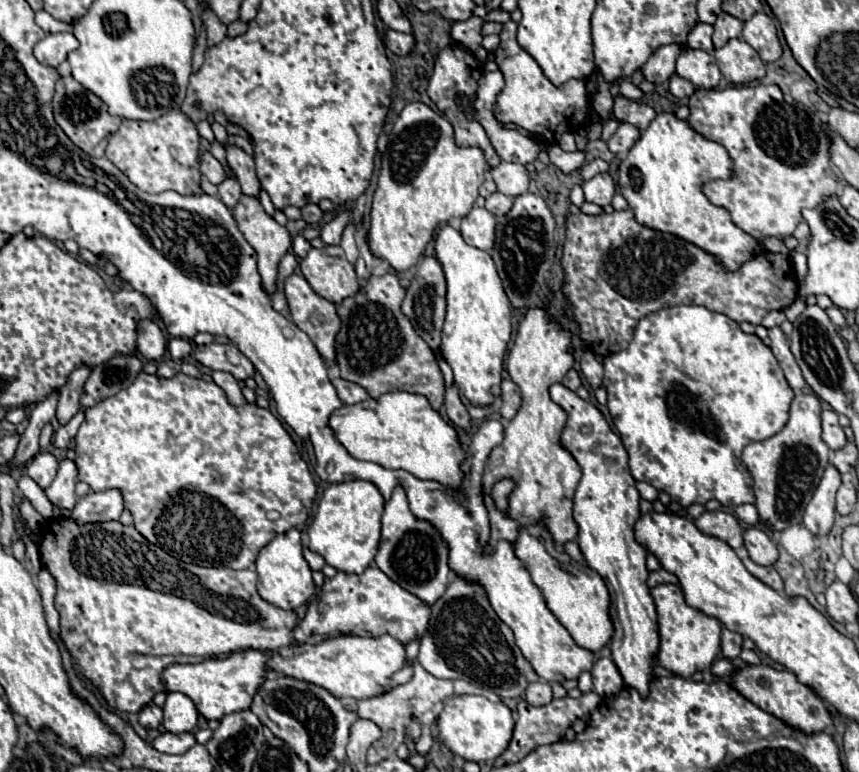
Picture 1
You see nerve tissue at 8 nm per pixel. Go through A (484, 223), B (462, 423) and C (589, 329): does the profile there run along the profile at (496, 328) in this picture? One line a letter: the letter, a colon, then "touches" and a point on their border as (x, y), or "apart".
A: touches (469, 243)
B: touches (457, 388)
C: apart

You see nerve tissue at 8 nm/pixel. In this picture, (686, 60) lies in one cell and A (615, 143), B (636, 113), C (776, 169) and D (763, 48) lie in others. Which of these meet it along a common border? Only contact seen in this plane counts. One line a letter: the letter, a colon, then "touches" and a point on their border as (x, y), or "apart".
A: apart
B: apart
C: touches (706, 88)
D: apart

